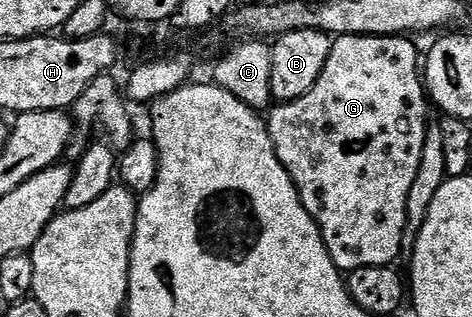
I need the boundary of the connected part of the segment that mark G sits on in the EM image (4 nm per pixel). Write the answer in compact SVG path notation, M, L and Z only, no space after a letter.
M406 35L337 38L330 46L328 63L324 63L324 71L320 75L320 79L316 79L312 91L308 91L308 95L304 95L295 101L284 101L275 104L268 113L268 128L276 155L282 166L288 171L292 183L297 187L298 194L308 211L308 215L312 215L312 219L318 224L328 255L334 266L340 271L349 271L360 267L376 267L377 265L393 266L395 264L394 260L400 257L402 253L402 236L406 226L408 191L412 191L412 183L416 183L416 171L420 167L428 128L428 120L426 121L428 93L424 88L423 74L420 72L418 49L410 41L413 40Z

